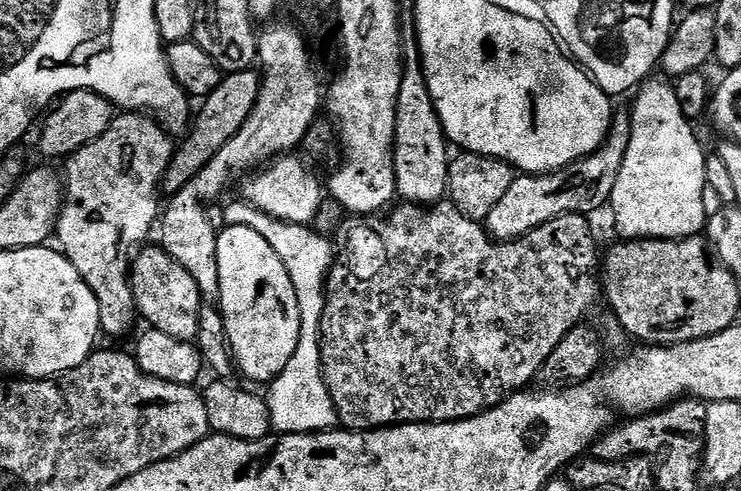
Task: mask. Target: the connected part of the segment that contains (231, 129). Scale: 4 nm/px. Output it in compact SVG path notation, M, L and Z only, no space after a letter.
M259 71L229 72L221 79L218 90L203 97L201 104L204 105L195 113L188 134L183 137L181 144L184 145L175 149L164 174L162 188L167 191L167 195L173 196L184 188L218 154L218 150L222 150L222 146L226 146L226 142L230 142L230 138L242 130L242 122L250 118L250 110L254 110L254 102L258 102L259 89Z

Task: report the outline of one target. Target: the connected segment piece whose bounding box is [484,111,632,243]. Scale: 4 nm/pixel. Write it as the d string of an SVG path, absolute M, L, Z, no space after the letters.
M617 111L613 115L608 136L597 152L582 160L576 160L557 172L519 175L509 190L506 190L505 197L487 216L484 221L485 231L491 239L504 243L517 240L530 230L537 229L538 226L566 213L593 215L592 212L598 211L603 205L605 207L611 201L631 141L631 115L627 111Z

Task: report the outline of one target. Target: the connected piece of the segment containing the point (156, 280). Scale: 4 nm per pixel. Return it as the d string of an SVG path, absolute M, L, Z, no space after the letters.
M141 247L132 261L132 293L136 299L137 313L148 328L162 330L162 334L170 334L170 338L195 341L202 307L198 284L189 271L163 248L148 247Z

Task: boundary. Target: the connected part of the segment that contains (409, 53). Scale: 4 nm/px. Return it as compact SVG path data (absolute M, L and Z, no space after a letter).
M405 27L402 32L402 40L404 45L404 73L402 74L402 86L398 89L396 146L393 153L397 195L405 203L431 206L441 203L447 195L448 165L450 163L448 148L450 149L450 141L444 135L444 127L438 118L438 110L434 106L434 98L430 98L430 86L426 82L424 66L420 63L420 45L416 43L415 27Z

